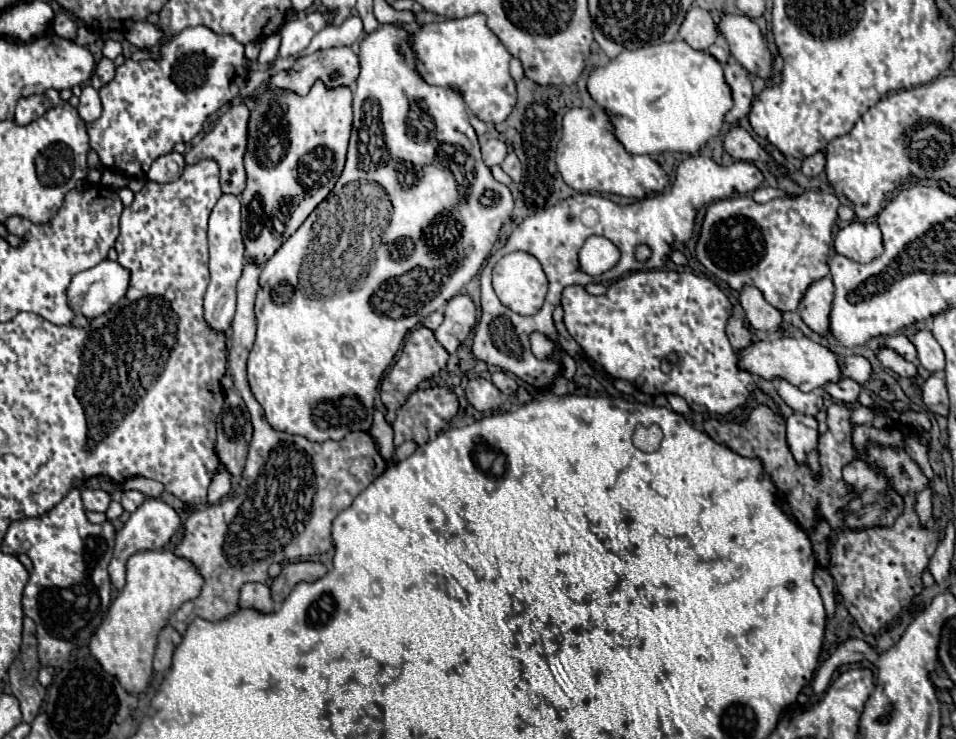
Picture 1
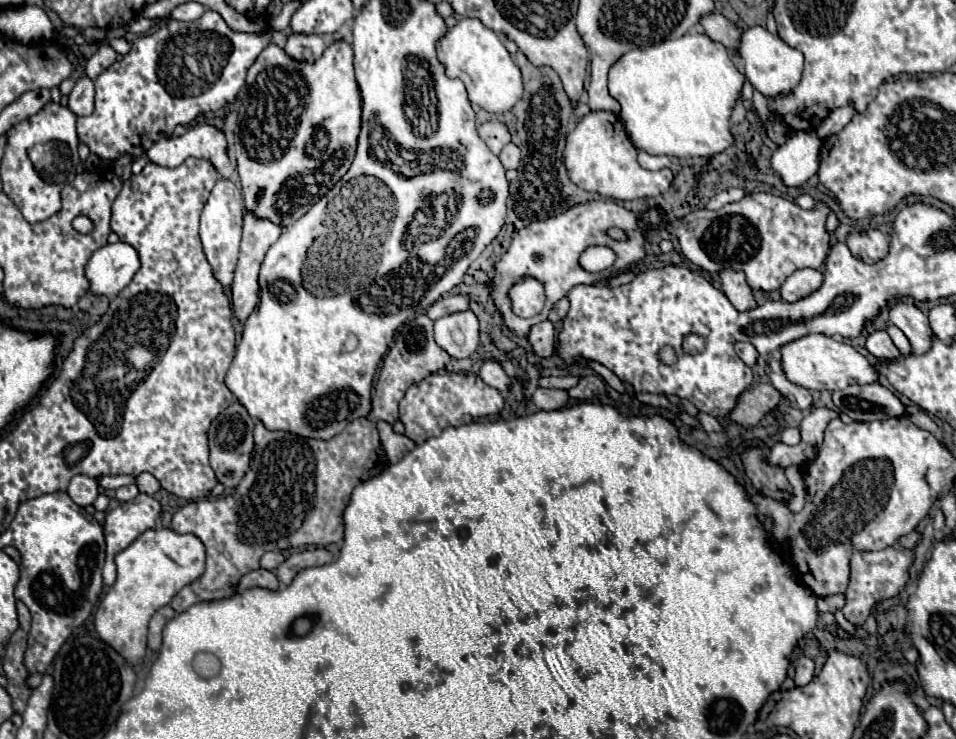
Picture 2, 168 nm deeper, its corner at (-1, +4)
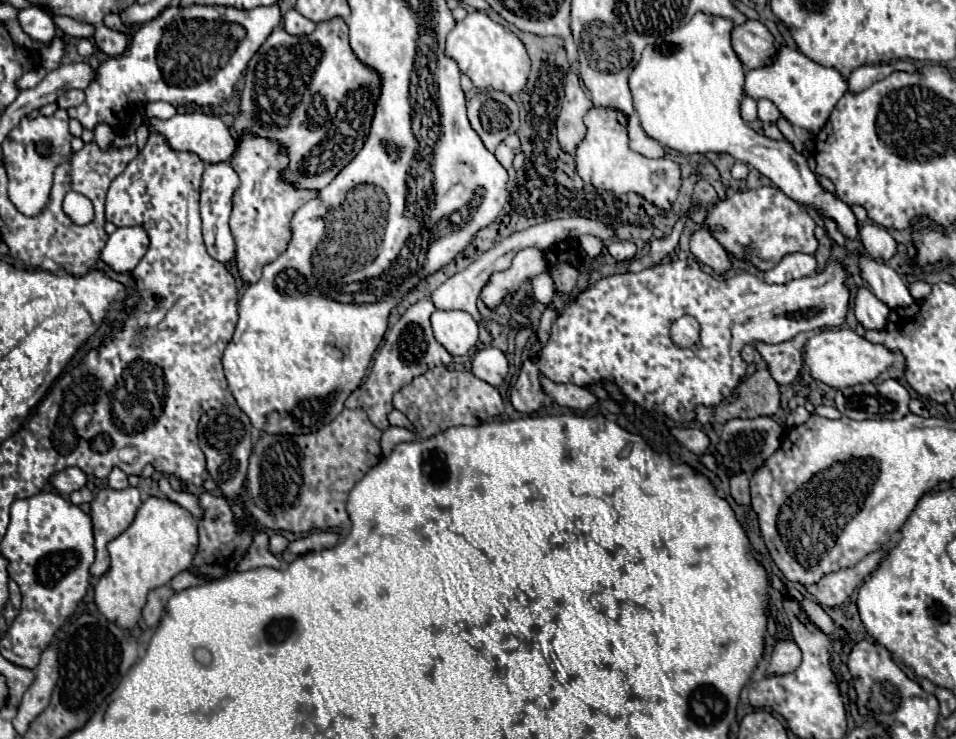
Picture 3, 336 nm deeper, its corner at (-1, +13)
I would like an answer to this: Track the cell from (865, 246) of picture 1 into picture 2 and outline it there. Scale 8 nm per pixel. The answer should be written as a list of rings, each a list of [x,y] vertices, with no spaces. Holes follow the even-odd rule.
[[[876,229],[862,231],[858,235],[850,233],[848,235],[848,247],[852,255],[862,259],[864,263],[876,263],[888,255],[888,237],[882,235]]]

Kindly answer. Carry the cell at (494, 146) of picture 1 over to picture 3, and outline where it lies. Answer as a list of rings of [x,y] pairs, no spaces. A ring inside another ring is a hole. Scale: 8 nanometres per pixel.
[[[498,90],[478,92],[468,104],[468,120],[490,152],[494,152],[508,134],[516,132],[520,124],[516,102]]]

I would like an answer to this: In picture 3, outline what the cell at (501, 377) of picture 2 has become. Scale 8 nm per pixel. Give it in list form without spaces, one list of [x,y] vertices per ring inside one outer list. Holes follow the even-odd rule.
[[[482,348],[472,360],[472,372],[484,382],[500,386],[508,374],[508,360],[498,348]]]

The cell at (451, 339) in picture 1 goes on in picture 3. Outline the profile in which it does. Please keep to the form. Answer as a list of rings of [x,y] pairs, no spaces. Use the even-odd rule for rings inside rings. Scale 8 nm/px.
[[[436,310],[432,314],[432,328],[436,340],[452,356],[468,354],[478,342],[478,324],[464,310]]]

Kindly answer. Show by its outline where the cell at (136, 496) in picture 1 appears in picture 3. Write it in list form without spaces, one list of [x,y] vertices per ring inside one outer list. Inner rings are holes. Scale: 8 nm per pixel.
[[[114,468],[114,470],[110,472],[108,484],[110,484],[110,488],[114,488],[114,490],[126,490],[126,488],[130,488],[128,476],[126,476],[120,468]]]

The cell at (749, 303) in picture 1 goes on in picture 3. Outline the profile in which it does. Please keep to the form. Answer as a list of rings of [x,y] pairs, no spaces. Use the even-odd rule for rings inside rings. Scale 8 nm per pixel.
[[[708,230],[694,232],[694,236],[690,240],[690,250],[700,262],[710,266],[718,274],[724,274],[732,268],[728,252],[708,234]]]

